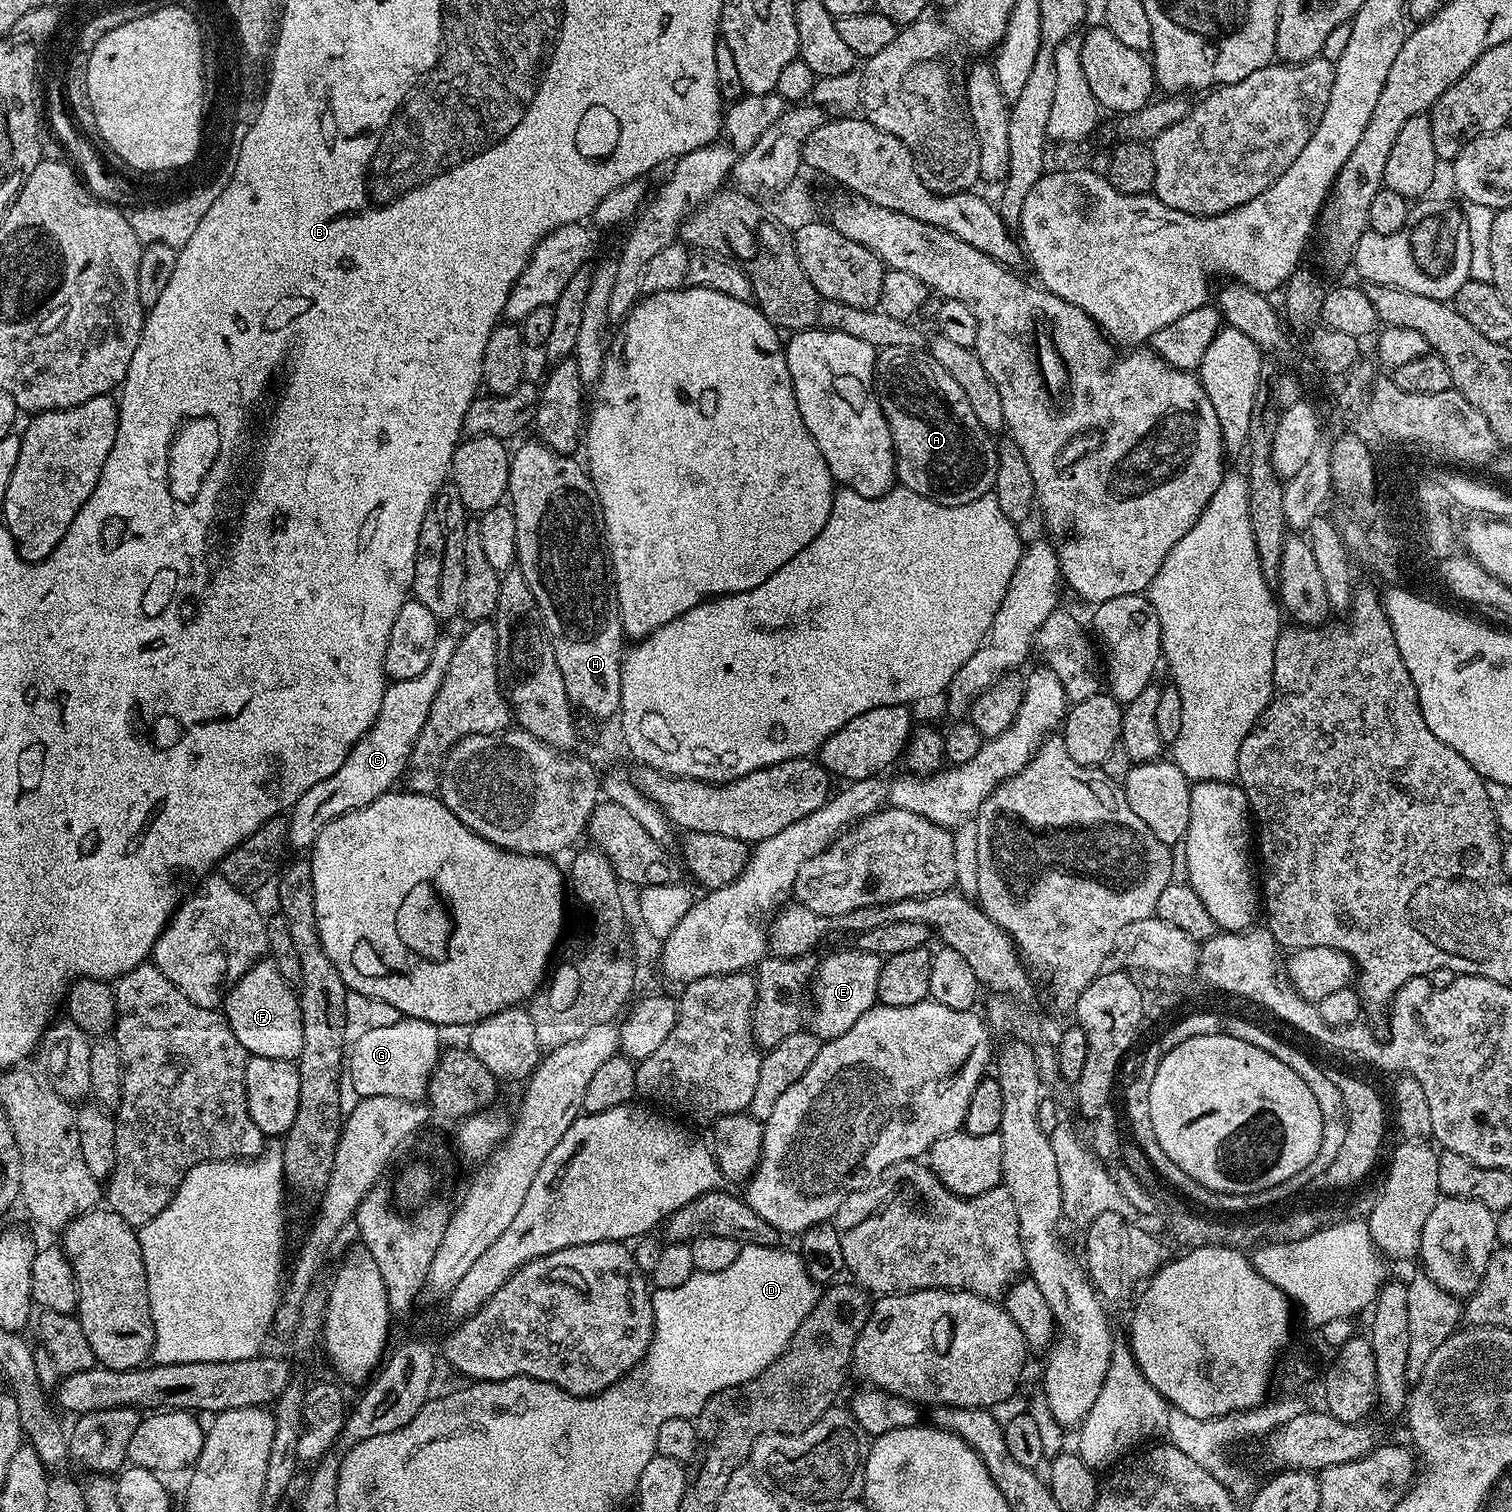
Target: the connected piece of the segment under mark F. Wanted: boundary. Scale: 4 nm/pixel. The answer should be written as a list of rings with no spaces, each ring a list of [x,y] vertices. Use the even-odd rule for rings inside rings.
[[[271,958],[259,960],[237,984],[227,989],[222,1015],[227,1020],[234,1038],[244,1047],[249,1056],[278,1058],[279,1060],[299,1060],[302,1054],[302,1010],[300,997],[293,985],[282,978],[278,966]]]

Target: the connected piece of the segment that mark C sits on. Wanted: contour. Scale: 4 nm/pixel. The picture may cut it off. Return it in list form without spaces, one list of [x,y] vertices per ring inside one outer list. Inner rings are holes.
[[[463,619],[450,620],[446,626],[447,634],[442,634],[436,640],[430,666],[426,666],[423,674],[409,680],[393,680],[385,687],[382,706],[371,730],[352,747],[346,762],[342,762],[342,766],[338,766],[338,770],[334,770],[330,778],[322,778],[318,786],[310,786],[310,790],[306,790],[306,794],[302,794],[302,798],[298,798],[296,805],[291,808],[288,843],[293,849],[311,849],[318,834],[331,820],[337,820],[347,812],[359,808],[368,809],[380,796],[389,795],[395,789],[392,787],[399,776],[401,779],[405,775],[414,742],[418,742],[434,698],[446,678],[450,658],[454,658],[457,638],[463,637],[465,631],[466,624]],[[448,632],[456,637],[448,636]]]

